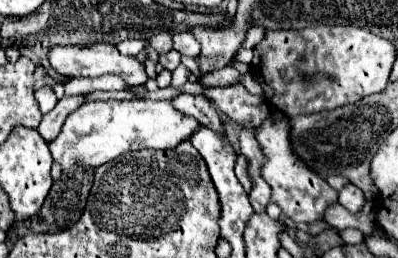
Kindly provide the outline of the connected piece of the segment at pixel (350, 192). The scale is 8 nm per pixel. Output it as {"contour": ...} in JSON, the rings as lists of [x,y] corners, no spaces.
{"contour":[[[346,184],[346,187],[338,193],[338,203],[342,207],[346,207],[348,211],[358,211],[358,209],[362,209],[362,205],[366,201],[364,201],[364,195],[360,193],[360,189],[356,189],[356,185]]]}

